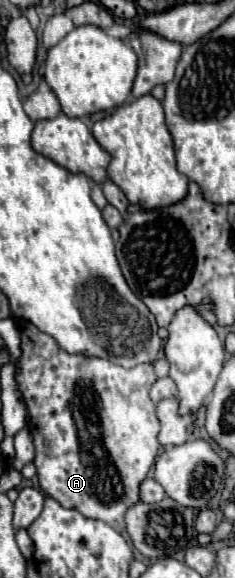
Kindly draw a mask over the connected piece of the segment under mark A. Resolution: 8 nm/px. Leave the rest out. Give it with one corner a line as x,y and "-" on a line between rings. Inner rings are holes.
25,322
21,332
21,356
17,358
17,386
29,412
29,430
35,442
35,468
41,488
63,508
75,508
87,518
97,518
113,530
125,530
123,514
139,502
139,484
155,464
159,442
159,422
149,388
157,380
153,364
123,368
107,358
69,354
49,334

